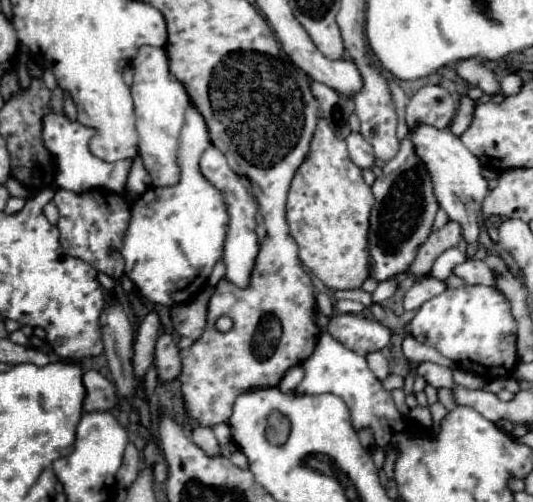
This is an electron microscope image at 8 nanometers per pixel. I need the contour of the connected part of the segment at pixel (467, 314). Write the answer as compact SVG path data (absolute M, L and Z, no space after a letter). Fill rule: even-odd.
M461 286L447 288L439 296L427 300L413 320L405 324L407 334L415 340L437 348L449 360L491 380L507 378L517 366L517 322L511 314L509 298L493 286ZM501 356L501 362L485 362Z

